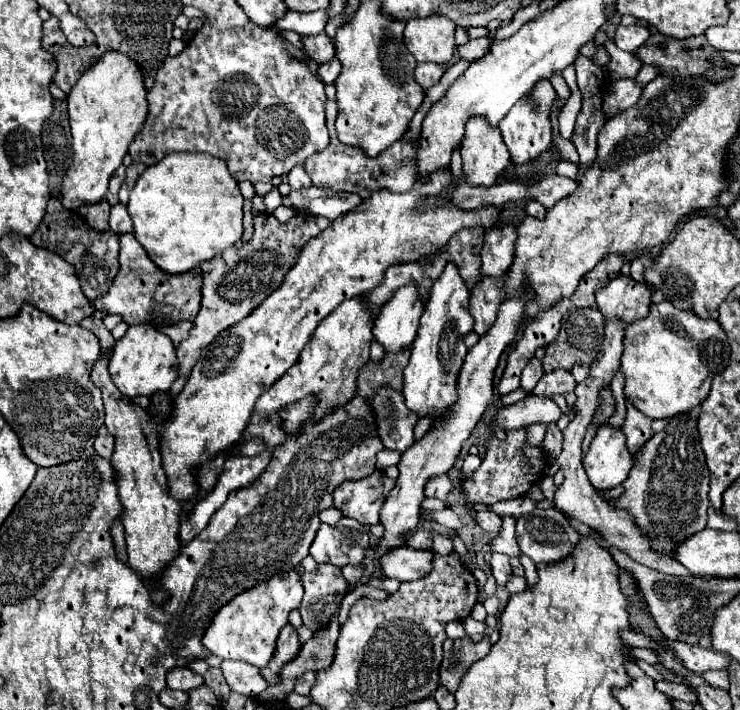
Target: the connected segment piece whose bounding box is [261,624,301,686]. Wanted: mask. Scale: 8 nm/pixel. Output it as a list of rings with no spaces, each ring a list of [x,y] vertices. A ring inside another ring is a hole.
[[[287,624],[281,634],[279,634],[279,640],[277,640],[277,650],[275,650],[275,656],[271,658],[271,662],[261,670],[261,676],[269,682],[269,686],[275,686],[279,682],[279,672],[283,670],[283,666],[287,662],[291,662],[297,654],[299,654],[299,638],[297,638],[297,632],[291,624]]]

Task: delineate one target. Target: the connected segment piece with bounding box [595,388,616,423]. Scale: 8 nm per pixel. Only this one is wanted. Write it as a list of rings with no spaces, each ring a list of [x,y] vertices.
[[[609,388],[601,392],[601,398],[603,398],[603,402],[601,402],[601,406],[599,406],[595,412],[595,417],[597,418],[596,421],[598,423],[602,423],[609,419],[616,411],[615,400],[613,400]]]

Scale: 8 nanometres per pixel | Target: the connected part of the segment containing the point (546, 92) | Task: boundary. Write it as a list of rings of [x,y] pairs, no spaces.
[[[543,80],[543,84],[535,84],[535,88],[531,90],[531,96],[525,96],[519,104],[515,104],[515,108],[509,110],[509,114],[499,122],[503,140],[509,148],[511,154],[511,162],[513,164],[525,164],[535,160],[543,150],[547,150],[551,146],[551,108],[557,100],[557,94],[551,86],[549,80]]]

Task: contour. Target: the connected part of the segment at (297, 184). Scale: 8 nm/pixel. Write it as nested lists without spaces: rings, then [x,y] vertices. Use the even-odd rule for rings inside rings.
[[[295,166],[295,168],[289,172],[289,186],[291,186],[293,190],[301,190],[301,188],[313,186],[313,184],[311,184],[311,178],[309,178],[307,172],[303,170],[303,166]]]

